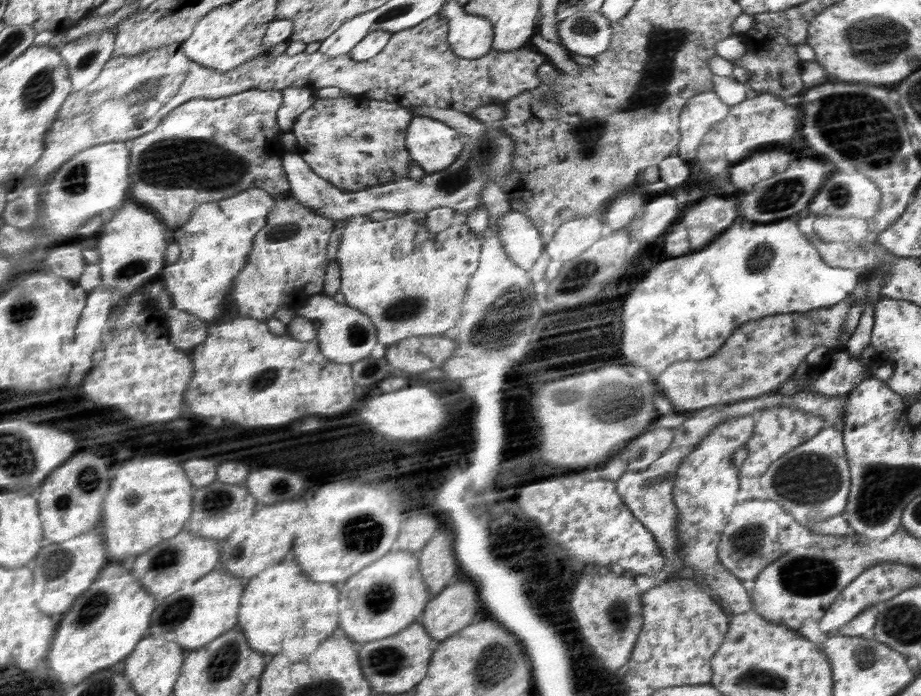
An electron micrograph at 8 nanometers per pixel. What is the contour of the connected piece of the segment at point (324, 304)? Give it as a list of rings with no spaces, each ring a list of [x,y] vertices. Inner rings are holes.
[[[327,294],[314,295],[306,304],[298,307],[296,314],[310,320],[320,321],[316,340],[320,343],[326,358],[338,364],[352,364],[370,357],[376,346],[376,329],[370,317],[352,306],[338,303]]]

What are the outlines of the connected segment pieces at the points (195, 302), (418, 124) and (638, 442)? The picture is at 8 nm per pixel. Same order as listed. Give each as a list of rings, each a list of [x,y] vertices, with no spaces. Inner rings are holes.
[[[261,188],[199,206],[190,222],[176,230],[176,242],[182,253],[179,260],[169,264],[162,274],[173,306],[212,323],[235,320],[232,318],[236,303],[233,285],[249,260],[257,232],[264,228],[272,210],[273,195]]]
[[[414,116],[407,141],[414,161],[430,174],[449,168],[465,149],[467,138],[438,119]]]
[[[656,428],[646,431],[630,441],[620,452],[628,472],[646,470],[657,458],[668,450],[674,439],[676,428]]]

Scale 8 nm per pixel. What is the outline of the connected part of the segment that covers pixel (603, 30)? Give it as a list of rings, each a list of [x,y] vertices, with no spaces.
[[[600,11],[568,16],[557,28],[562,46],[569,52],[582,56],[599,56],[612,42],[610,21]]]

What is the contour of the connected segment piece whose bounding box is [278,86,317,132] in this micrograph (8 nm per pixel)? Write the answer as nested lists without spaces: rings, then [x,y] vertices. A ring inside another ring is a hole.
[[[288,86],[288,88],[282,88],[282,94],[285,98],[278,113],[278,122],[285,132],[292,131],[296,118],[316,101],[317,90]]]

